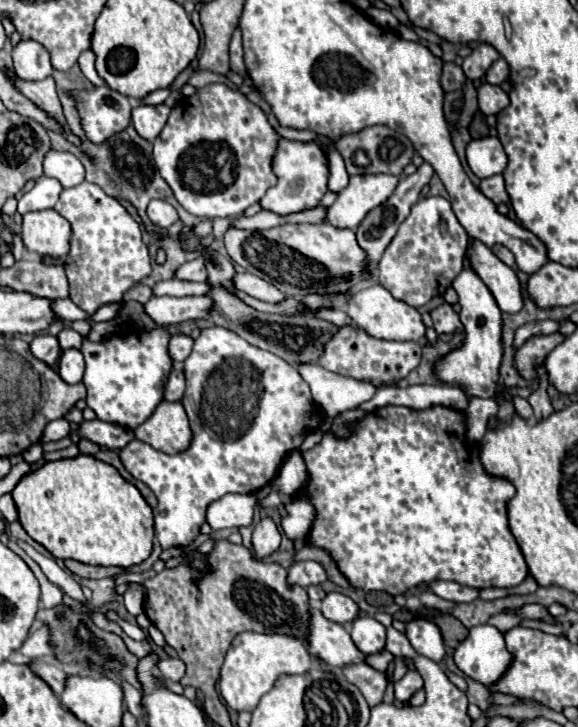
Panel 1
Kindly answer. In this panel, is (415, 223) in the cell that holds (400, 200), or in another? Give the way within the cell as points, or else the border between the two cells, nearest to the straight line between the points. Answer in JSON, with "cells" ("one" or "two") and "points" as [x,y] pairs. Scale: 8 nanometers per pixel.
{"cells":"two","points":[[376,270],[380,258],[394,239],[400,224],[410,215],[412,206],[421,197]]}

